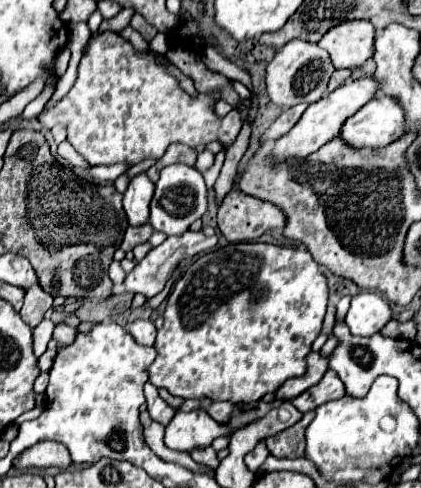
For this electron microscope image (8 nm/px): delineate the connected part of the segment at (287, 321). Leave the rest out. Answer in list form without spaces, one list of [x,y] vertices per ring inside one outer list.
[[[238,242],[208,252],[184,272],[166,298],[164,326],[158,330],[154,344],[158,358],[148,368],[150,382],[182,398],[208,396],[234,404],[260,400],[264,394],[276,392],[288,378],[306,372],[304,358],[322,330],[326,302],[326,276],[304,250],[264,242]]]

